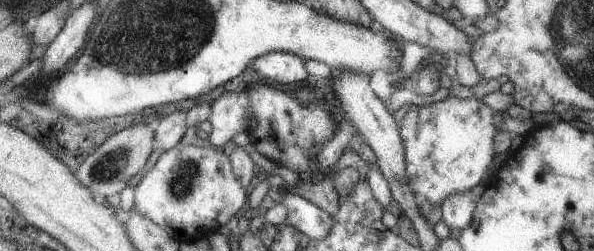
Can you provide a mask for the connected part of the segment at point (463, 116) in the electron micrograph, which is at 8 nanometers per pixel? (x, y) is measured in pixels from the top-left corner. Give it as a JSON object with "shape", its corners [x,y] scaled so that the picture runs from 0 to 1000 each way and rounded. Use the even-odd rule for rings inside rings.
{"shape":[[[798,382],[785,394],[753,386],[724,418],[694,414],[670,494],[684,618],[684,729],[705,805],[717,793],[741,821],[758,777],[785,769],[810,729],[833,625],[832,538],[840,526],[832,490],[833,446]]]}

